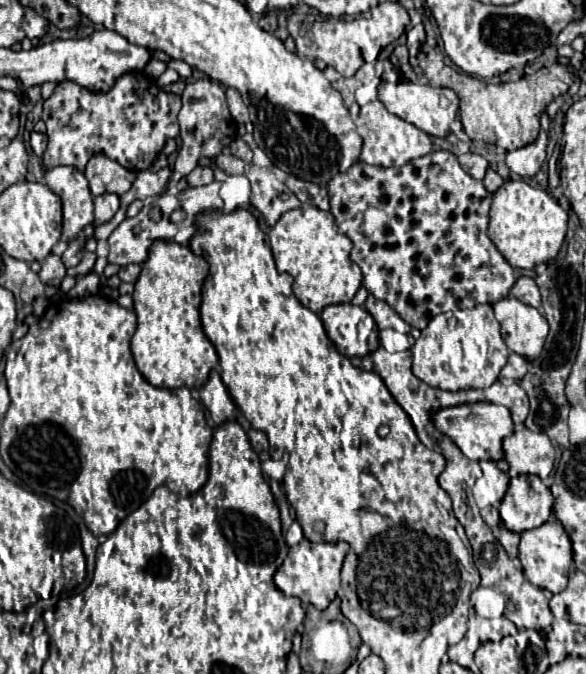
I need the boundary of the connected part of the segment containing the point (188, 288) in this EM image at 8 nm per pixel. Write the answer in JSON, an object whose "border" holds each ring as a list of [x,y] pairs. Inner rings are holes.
{"border":[[[153,242],[149,250],[149,258],[145,260],[141,274],[135,282],[133,292],[133,310],[137,314],[137,330],[131,338],[131,352],[135,358],[135,364],[139,372],[145,376],[145,380],[159,388],[199,388],[203,382],[207,382],[209,372],[217,364],[217,352],[209,338],[203,332],[201,320],[199,320],[199,306],[201,306],[201,288],[207,278],[209,264],[205,258],[195,256],[189,246],[179,246],[177,242]]]}

